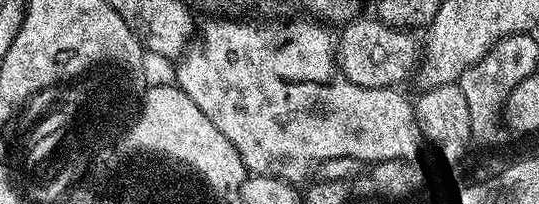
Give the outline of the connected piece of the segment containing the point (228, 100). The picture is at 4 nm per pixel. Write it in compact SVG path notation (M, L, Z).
M233 17L214 18L212 20L213 83L195 83L193 79L183 79L181 90L187 93L187 97L191 97L191 101L195 101L195 105L199 105L199 109L203 109L207 121L211 121L211 125L215 125L215 129L219 129L219 133L223 133L223 137L227 137L227 141L231 141L231 145L235 145L239 157L250 166L254 175L270 175L276 179L298 181L297 179L303 178L308 173L309 166L316 159L326 161L341 157L353 157L361 159L365 165L372 165L388 159L416 160L418 158L416 155L421 151L423 136L417 128L417 113L414 104L410 100L408 103L400 95L400 90L392 87L364 87L363 85L352 83L346 75L341 74L335 62L334 36L332 39L324 31L326 28L320 22L310 21L308 18L305 19L297 19L294 23L273 23L270 27L257 28L253 23L245 23L249 21L238 21Z

